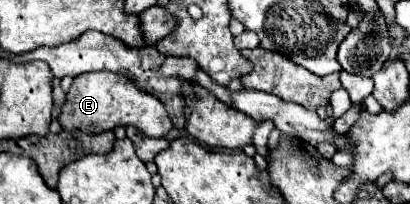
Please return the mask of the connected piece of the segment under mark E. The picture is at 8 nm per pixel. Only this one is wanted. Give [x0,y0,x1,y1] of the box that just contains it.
[59,71,171,137]

